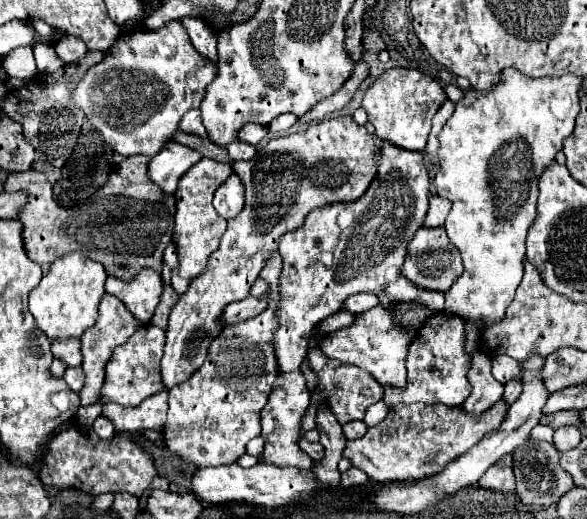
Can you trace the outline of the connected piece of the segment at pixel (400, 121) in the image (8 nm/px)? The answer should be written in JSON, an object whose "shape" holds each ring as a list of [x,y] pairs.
{"shape":[[[387,69],[375,83],[367,89],[363,99],[363,109],[369,115],[369,123],[375,127],[379,139],[403,147],[407,151],[423,151],[427,145],[427,137],[431,133],[431,119],[435,111],[445,101],[445,91],[439,83],[417,69]]]}

